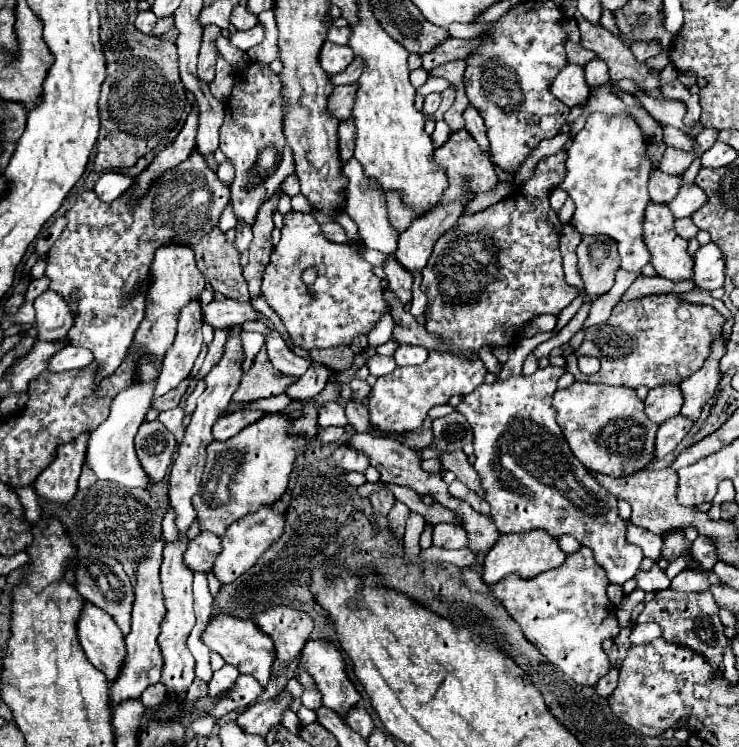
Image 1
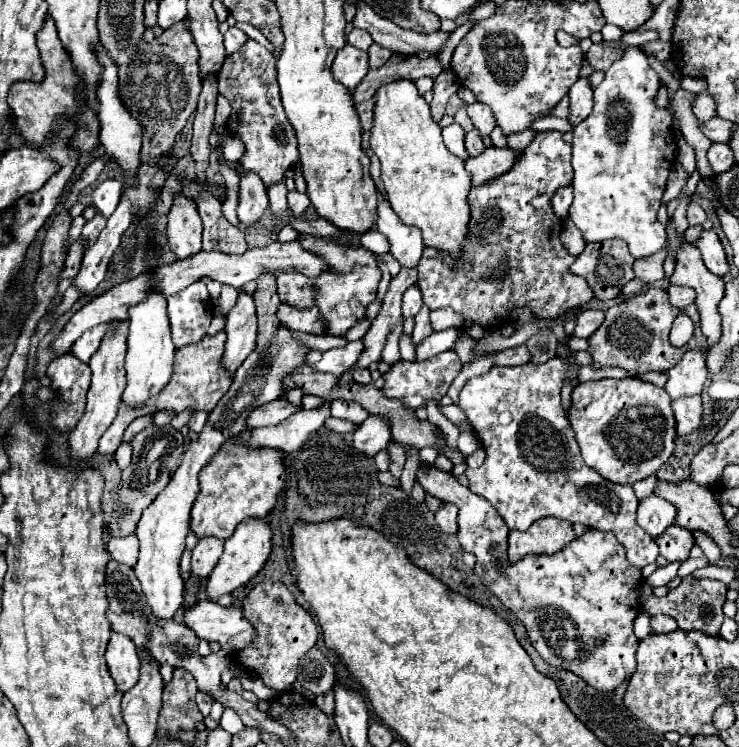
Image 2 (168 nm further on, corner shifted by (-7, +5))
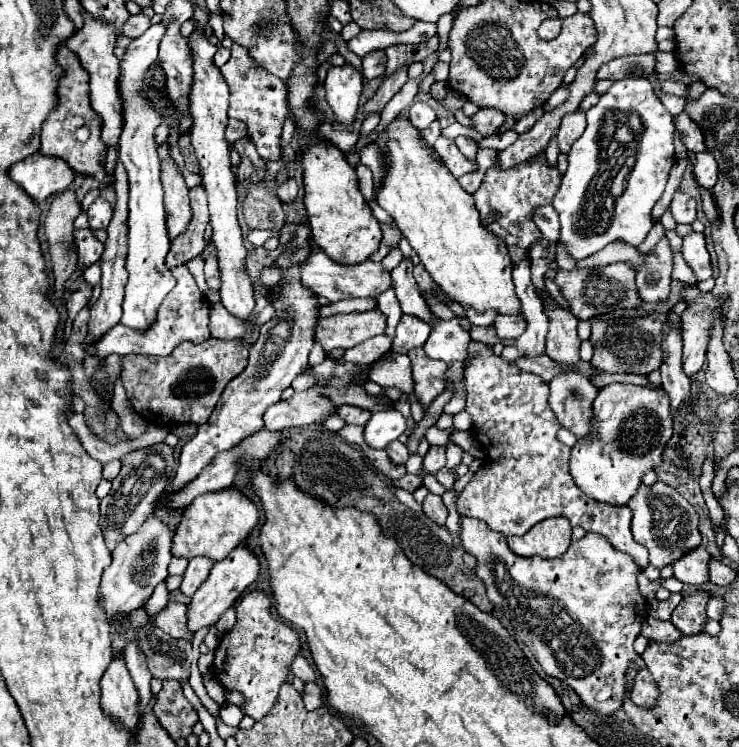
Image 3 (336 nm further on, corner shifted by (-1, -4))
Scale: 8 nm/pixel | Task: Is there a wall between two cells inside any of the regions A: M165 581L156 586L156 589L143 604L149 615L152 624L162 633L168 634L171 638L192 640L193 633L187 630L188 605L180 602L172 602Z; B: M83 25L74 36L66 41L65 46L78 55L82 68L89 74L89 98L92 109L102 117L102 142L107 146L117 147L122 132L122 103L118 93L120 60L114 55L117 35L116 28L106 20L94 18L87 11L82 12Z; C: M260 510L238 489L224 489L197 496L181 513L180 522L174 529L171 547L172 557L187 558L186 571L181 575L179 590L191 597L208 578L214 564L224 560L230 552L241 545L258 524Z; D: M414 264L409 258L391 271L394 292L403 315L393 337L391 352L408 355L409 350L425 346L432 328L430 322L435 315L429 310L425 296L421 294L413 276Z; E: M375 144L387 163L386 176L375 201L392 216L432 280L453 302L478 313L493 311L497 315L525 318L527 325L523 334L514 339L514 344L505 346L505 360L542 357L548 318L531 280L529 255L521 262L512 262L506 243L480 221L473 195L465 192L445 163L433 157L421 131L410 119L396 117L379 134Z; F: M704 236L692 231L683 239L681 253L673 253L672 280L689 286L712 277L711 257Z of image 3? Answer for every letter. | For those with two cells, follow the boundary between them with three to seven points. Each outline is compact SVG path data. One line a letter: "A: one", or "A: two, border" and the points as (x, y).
A: two, border (171, 601), (161, 609), (151, 617)
B: one
C: two, border (189, 561), (196, 555), (210, 557), (214, 561)
D: two, border (403, 314), (414, 315), (429, 325)
E: two, border (514, 264), (512, 280), (523, 315)
F: two, border (682, 252), (683, 260), (698, 281)

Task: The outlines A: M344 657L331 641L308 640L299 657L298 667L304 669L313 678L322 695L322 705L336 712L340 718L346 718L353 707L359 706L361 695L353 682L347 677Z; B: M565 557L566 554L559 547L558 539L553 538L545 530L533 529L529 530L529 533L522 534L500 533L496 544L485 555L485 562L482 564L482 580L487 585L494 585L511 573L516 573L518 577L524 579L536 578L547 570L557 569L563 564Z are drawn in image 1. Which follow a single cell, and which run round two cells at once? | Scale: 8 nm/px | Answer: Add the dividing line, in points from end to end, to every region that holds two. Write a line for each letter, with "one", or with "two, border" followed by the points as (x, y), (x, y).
A: one
B: one

